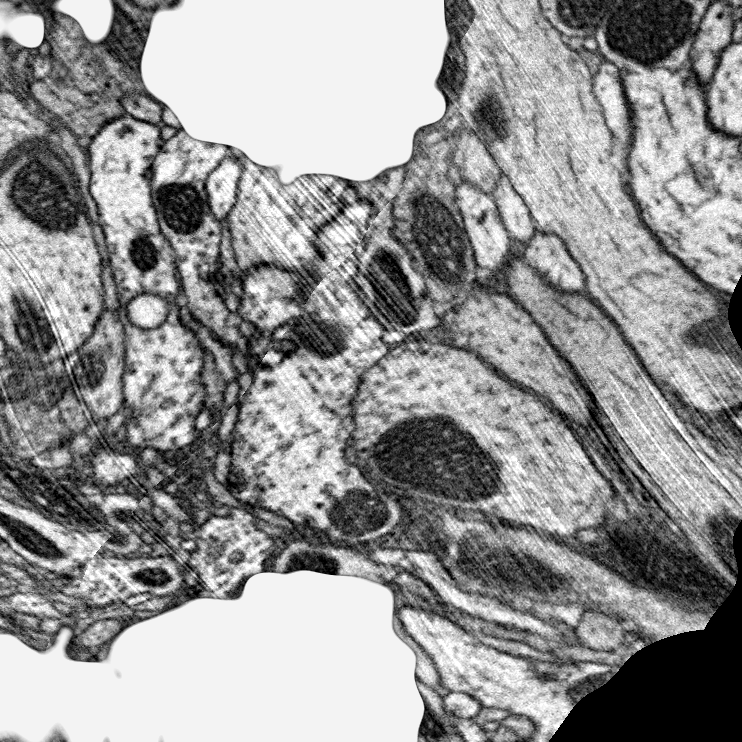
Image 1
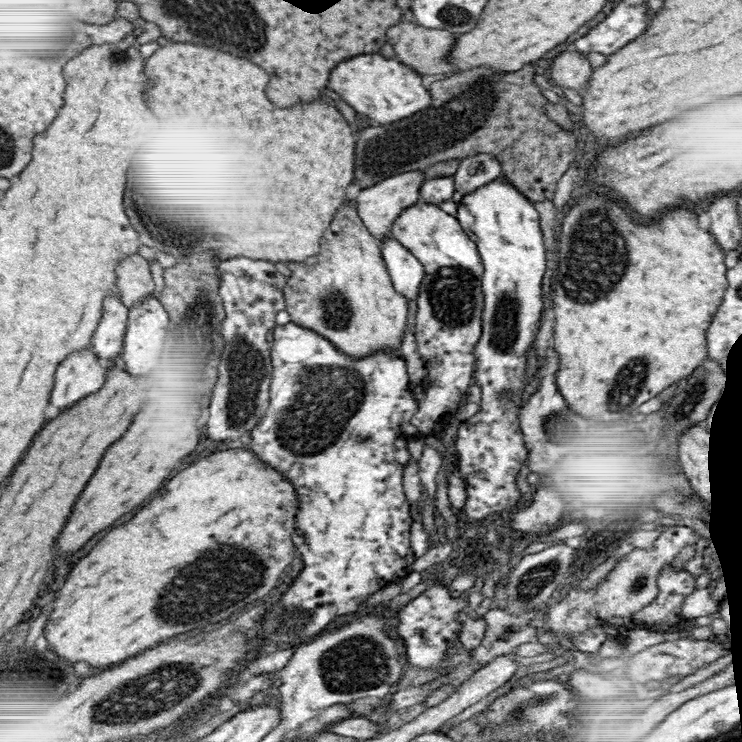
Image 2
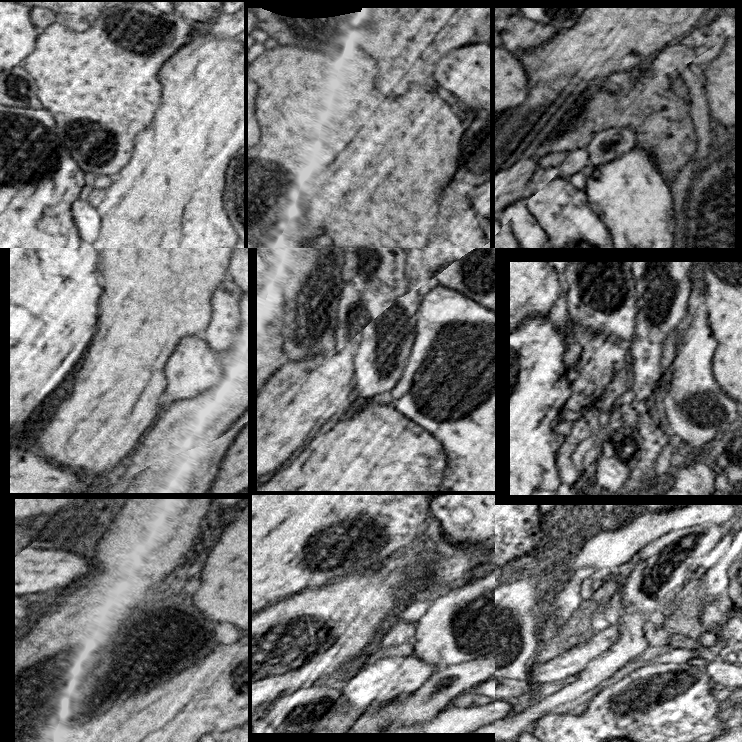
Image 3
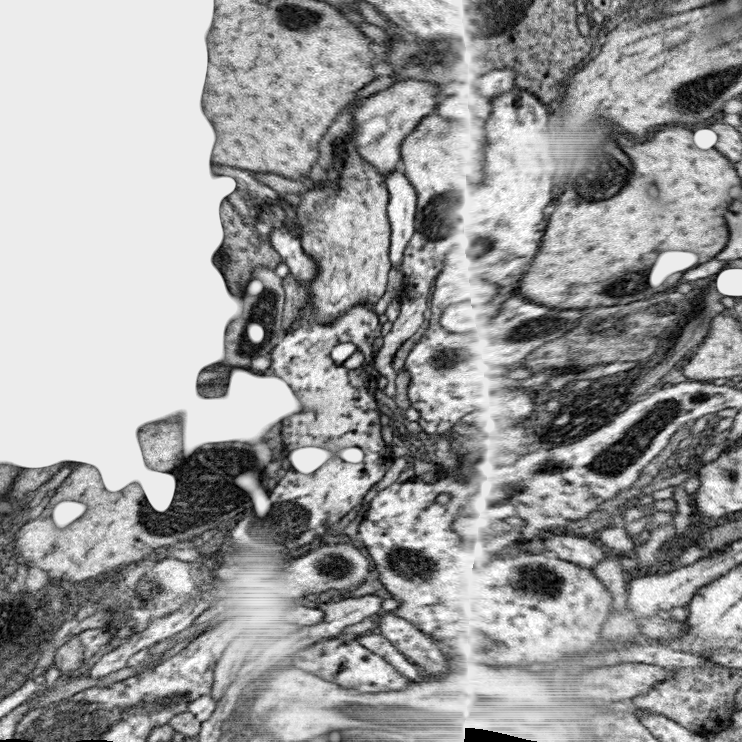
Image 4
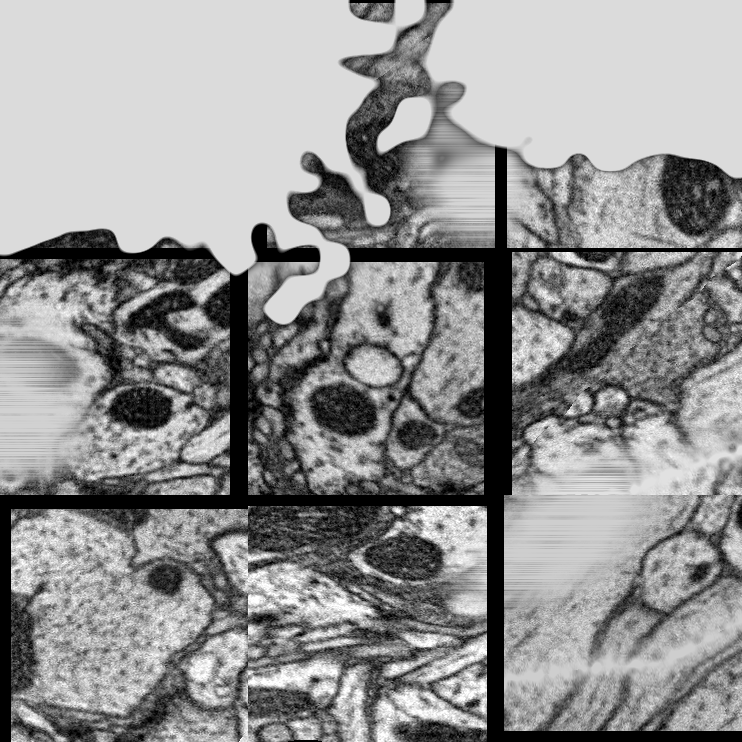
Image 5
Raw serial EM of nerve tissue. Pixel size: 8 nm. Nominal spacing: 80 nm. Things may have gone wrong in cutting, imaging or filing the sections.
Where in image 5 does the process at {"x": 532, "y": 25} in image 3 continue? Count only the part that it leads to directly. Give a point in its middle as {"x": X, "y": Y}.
{"x": 570, "y": 295}

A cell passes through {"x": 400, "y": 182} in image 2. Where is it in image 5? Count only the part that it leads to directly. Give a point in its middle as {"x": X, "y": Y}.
{"x": 212, "y": 668}

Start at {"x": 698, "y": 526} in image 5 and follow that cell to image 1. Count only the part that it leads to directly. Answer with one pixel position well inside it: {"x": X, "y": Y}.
{"x": 515, "y": 216}

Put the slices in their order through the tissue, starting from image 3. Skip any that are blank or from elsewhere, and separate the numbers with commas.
3, 2, 1, 4, 5

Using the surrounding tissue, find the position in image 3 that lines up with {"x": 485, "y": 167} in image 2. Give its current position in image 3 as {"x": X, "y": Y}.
{"x": 617, "y": 147}

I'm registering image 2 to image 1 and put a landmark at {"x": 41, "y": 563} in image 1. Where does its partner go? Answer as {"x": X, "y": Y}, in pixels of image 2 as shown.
{"x": 639, "y": 612}

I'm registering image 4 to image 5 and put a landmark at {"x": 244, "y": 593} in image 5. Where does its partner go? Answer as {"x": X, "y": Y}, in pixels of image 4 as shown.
{"x": 420, "y": 46}

